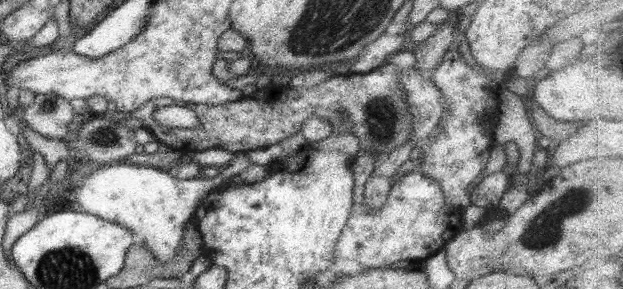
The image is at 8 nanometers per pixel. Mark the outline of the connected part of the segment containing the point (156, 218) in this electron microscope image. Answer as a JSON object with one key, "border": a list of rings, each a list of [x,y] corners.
{"border":[[[245,153],[234,154],[229,165],[216,176],[199,176],[194,179],[176,179],[168,172],[148,166],[134,166],[124,162],[106,164],[103,168],[88,172],[84,180],[73,183],[73,187],[76,187],[74,201],[80,205],[82,212],[125,227],[139,243],[143,243],[154,259],[164,262],[175,254],[178,241],[183,237],[185,221],[193,215],[208,190],[218,187],[250,164],[252,162]]]}

